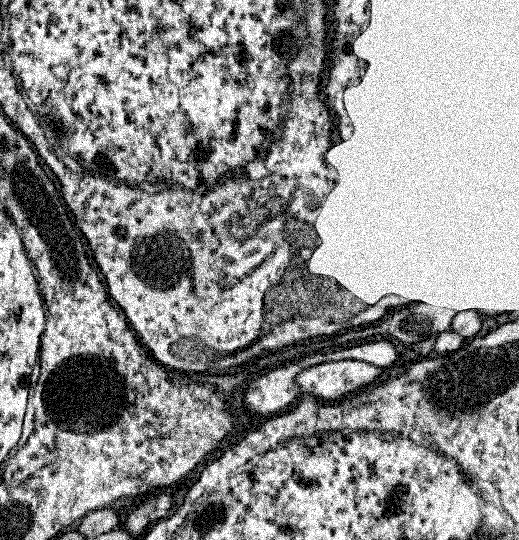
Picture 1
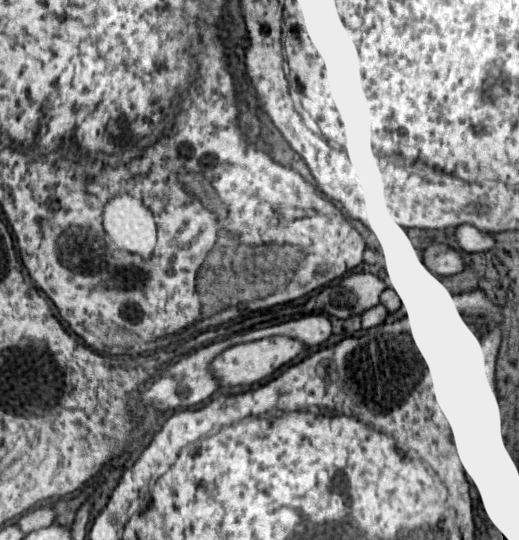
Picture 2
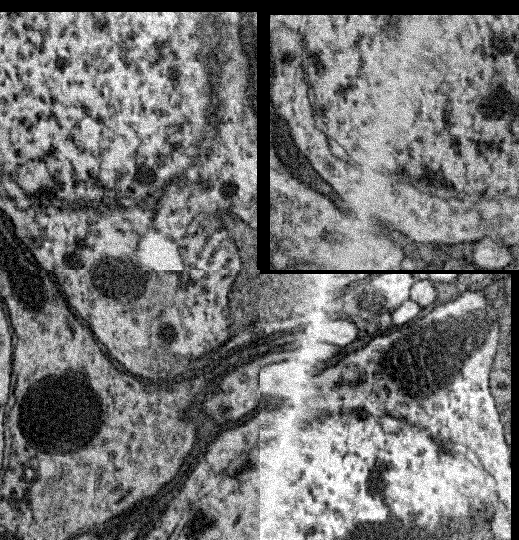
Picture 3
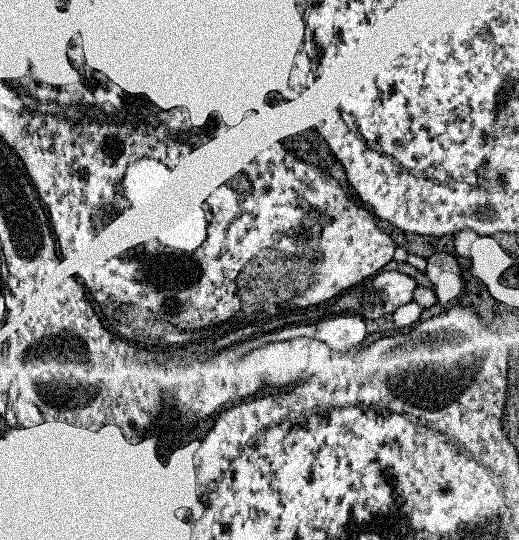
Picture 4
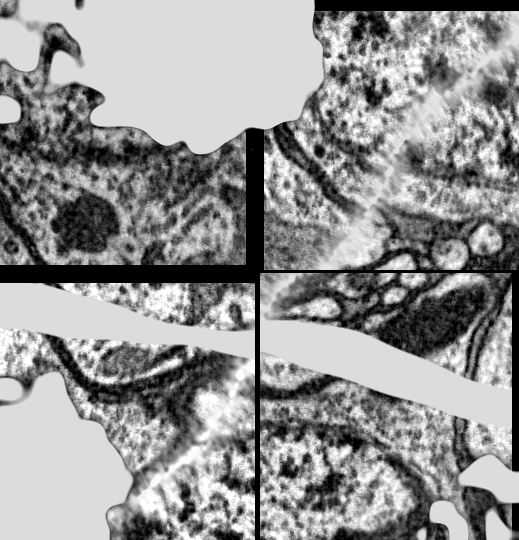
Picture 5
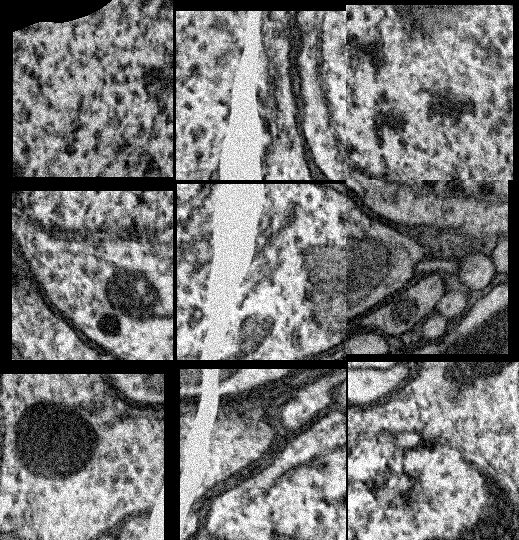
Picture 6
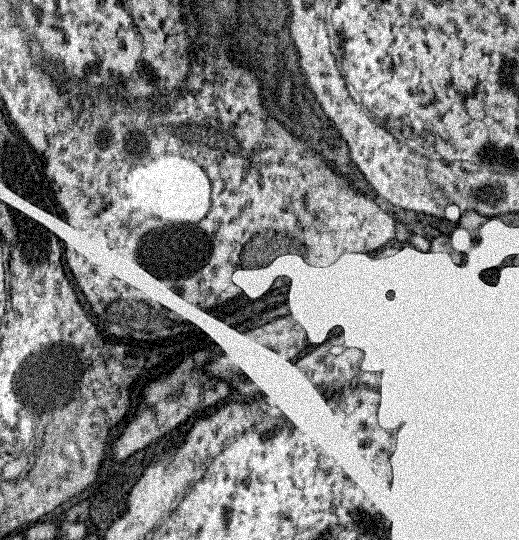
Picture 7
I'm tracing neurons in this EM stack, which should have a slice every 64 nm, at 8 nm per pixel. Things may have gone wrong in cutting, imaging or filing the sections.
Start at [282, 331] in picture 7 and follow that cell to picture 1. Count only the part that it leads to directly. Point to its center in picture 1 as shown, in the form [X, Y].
[327, 381]

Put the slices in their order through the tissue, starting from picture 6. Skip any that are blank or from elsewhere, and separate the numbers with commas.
6, 5, 1, 3, 2, 4, 7

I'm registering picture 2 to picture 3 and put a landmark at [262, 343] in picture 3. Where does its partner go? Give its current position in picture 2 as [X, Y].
[241, 322]

